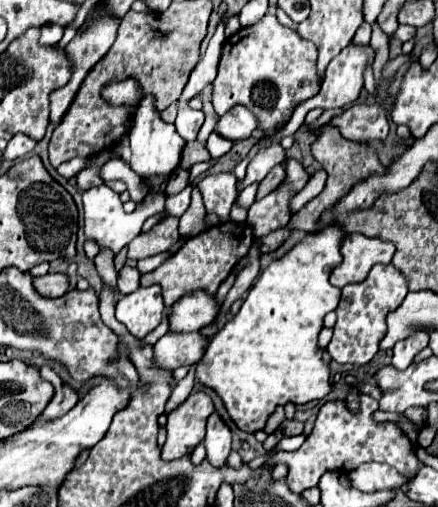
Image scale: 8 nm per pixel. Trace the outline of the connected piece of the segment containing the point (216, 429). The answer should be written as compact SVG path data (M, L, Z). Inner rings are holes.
M213 413L207 421L207 435L205 435L205 451L207 461L215 467L227 465L227 457L231 453L231 431L221 421L217 413Z

